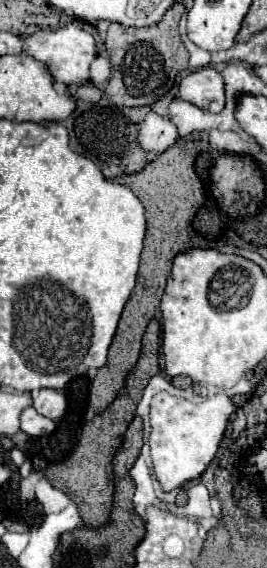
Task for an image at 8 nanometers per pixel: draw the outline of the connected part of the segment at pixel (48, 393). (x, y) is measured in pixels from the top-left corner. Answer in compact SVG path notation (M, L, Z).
M41 389L33 397L33 407L37 409L39 415L49 417L53 421L59 421L61 415L65 415L65 411L67 411L67 399L61 391Z

